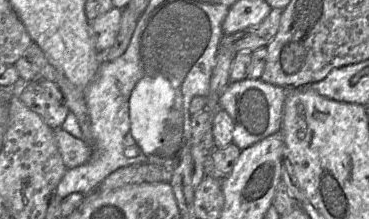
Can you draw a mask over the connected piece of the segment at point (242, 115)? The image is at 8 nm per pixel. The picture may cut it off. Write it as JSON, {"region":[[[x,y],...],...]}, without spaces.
{"region":[[[246,78],[230,82],[219,98],[219,106],[234,121],[233,143],[244,150],[264,138],[281,131],[283,107],[289,89]]]}

